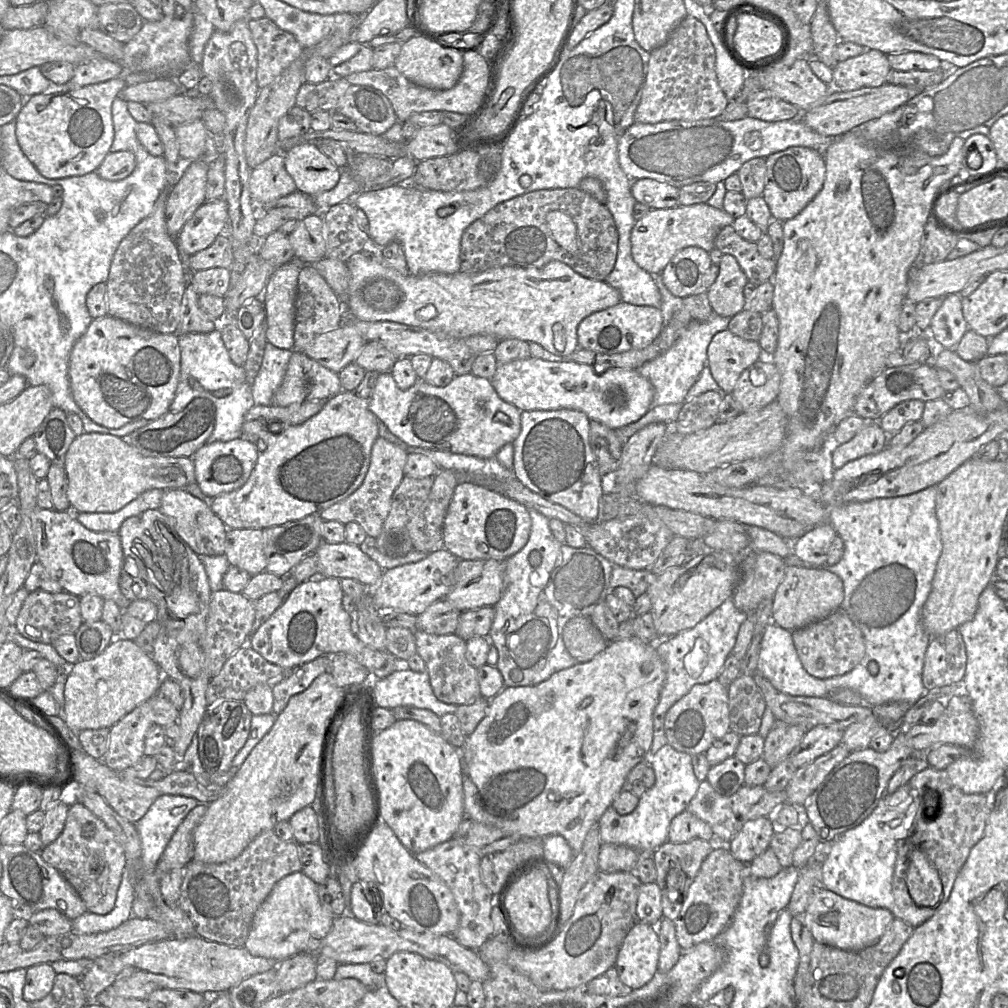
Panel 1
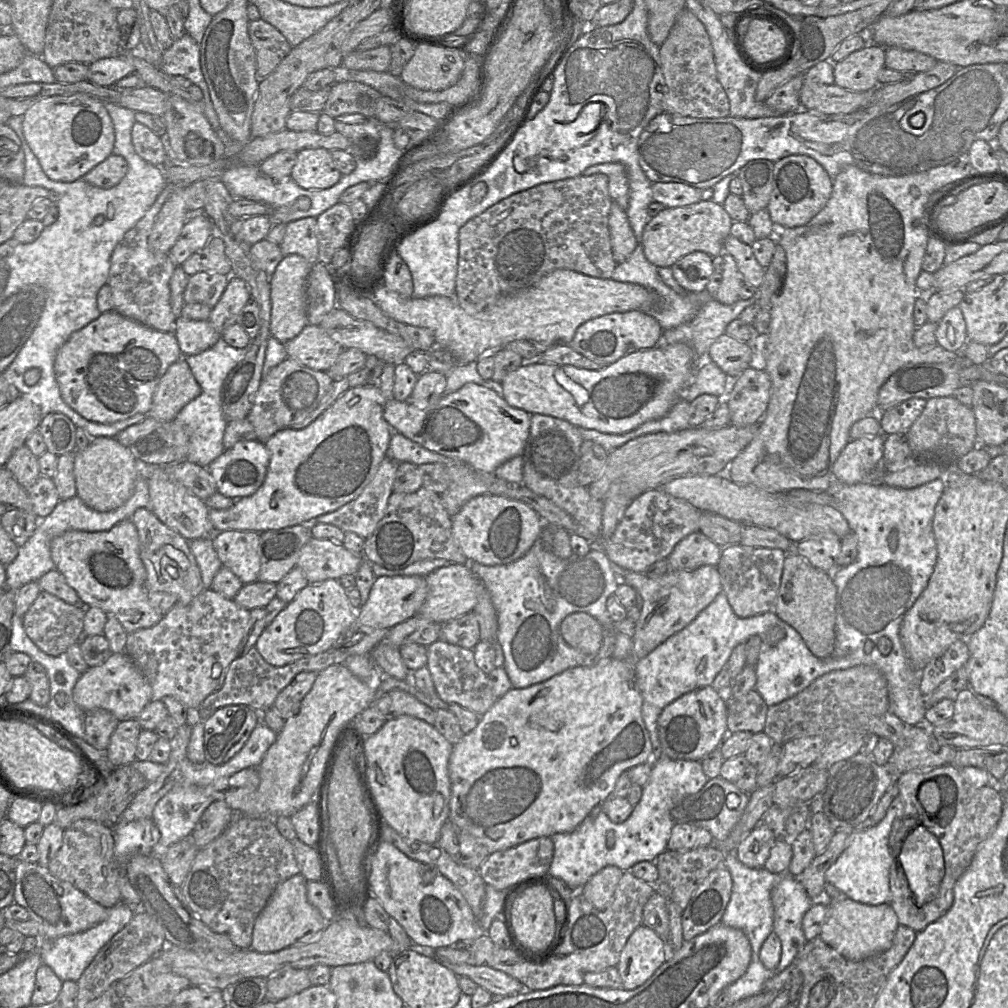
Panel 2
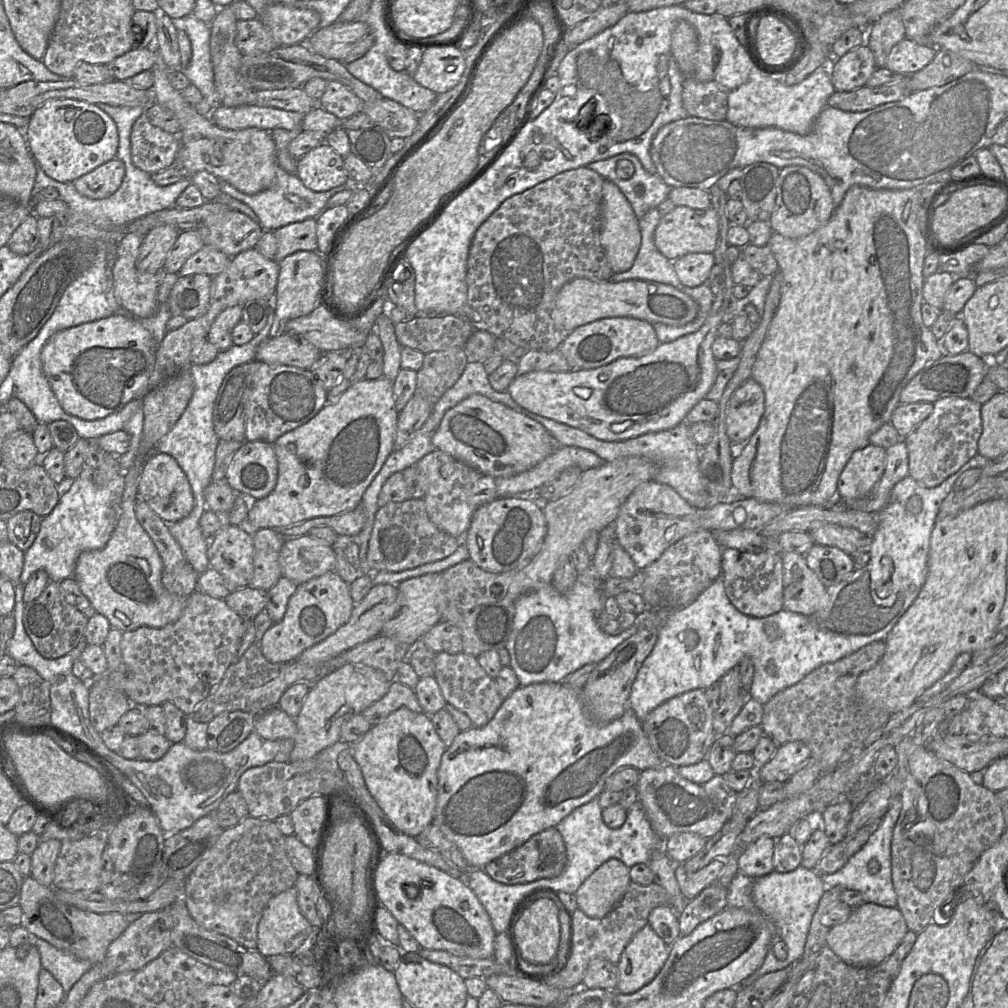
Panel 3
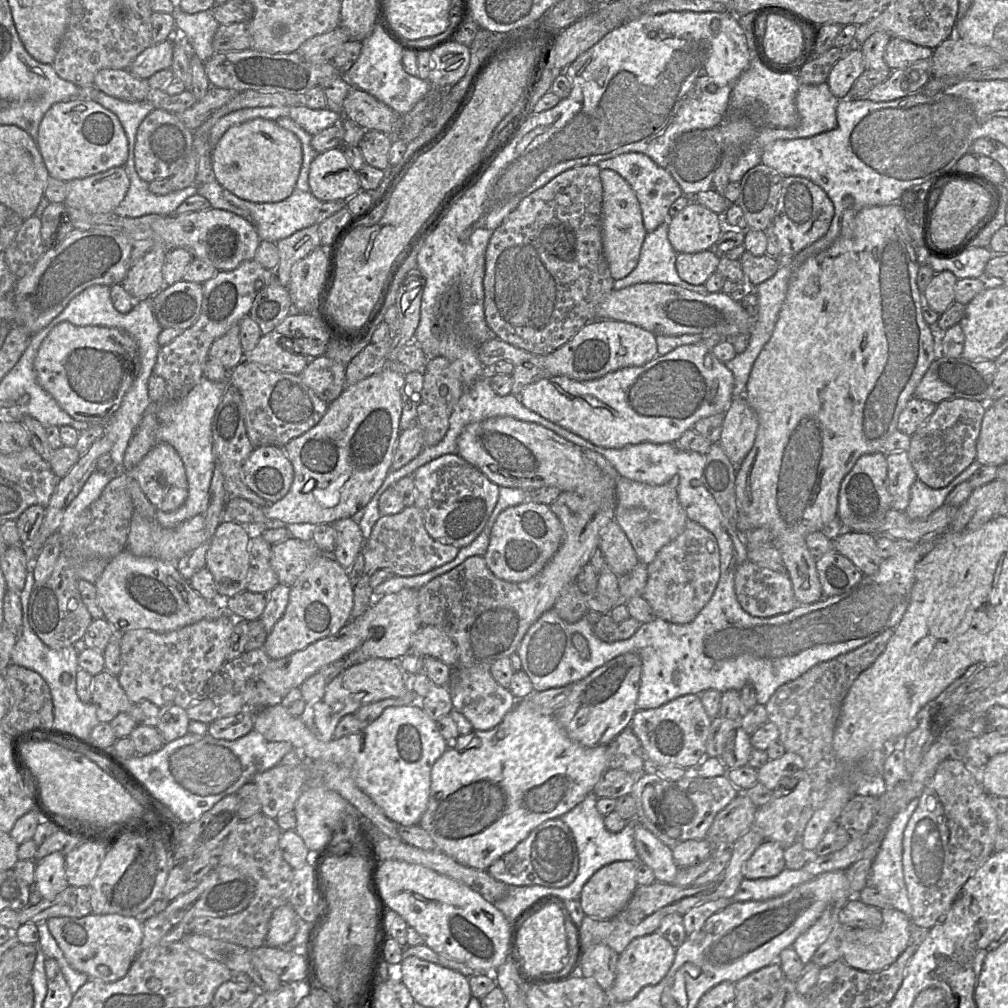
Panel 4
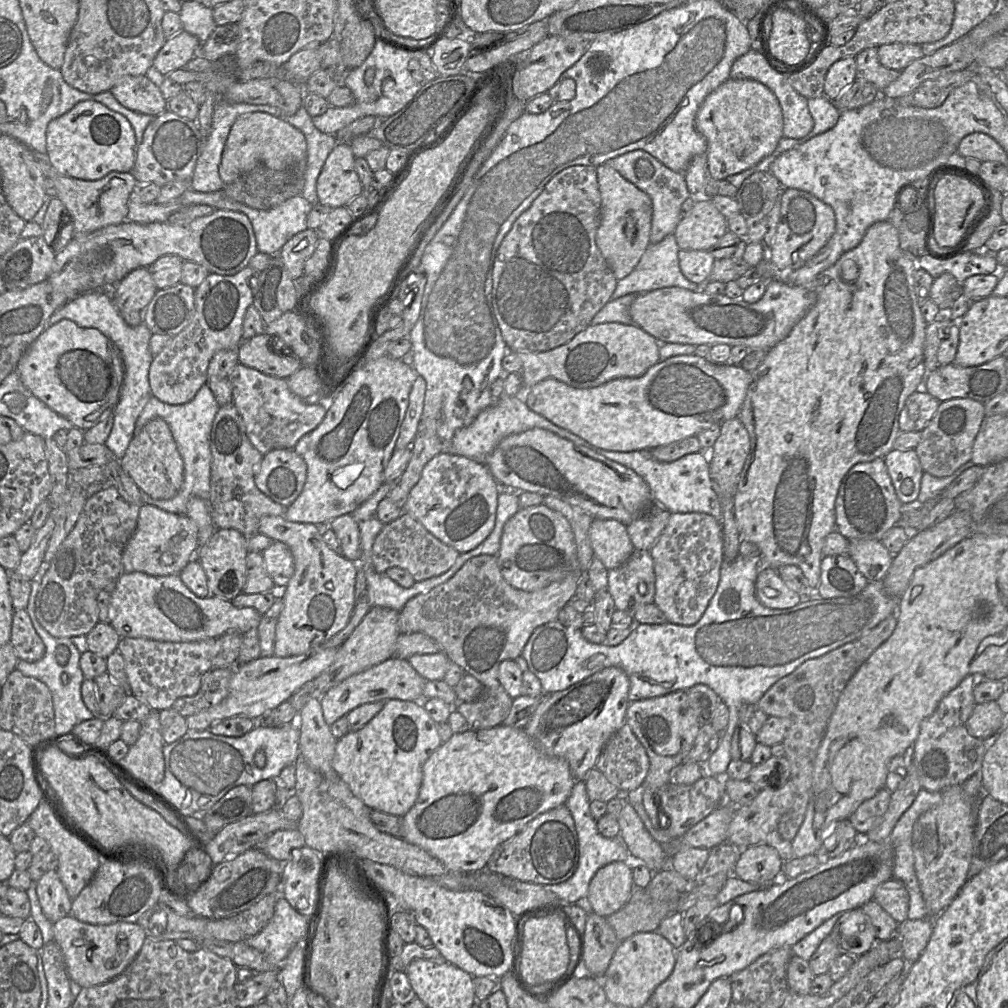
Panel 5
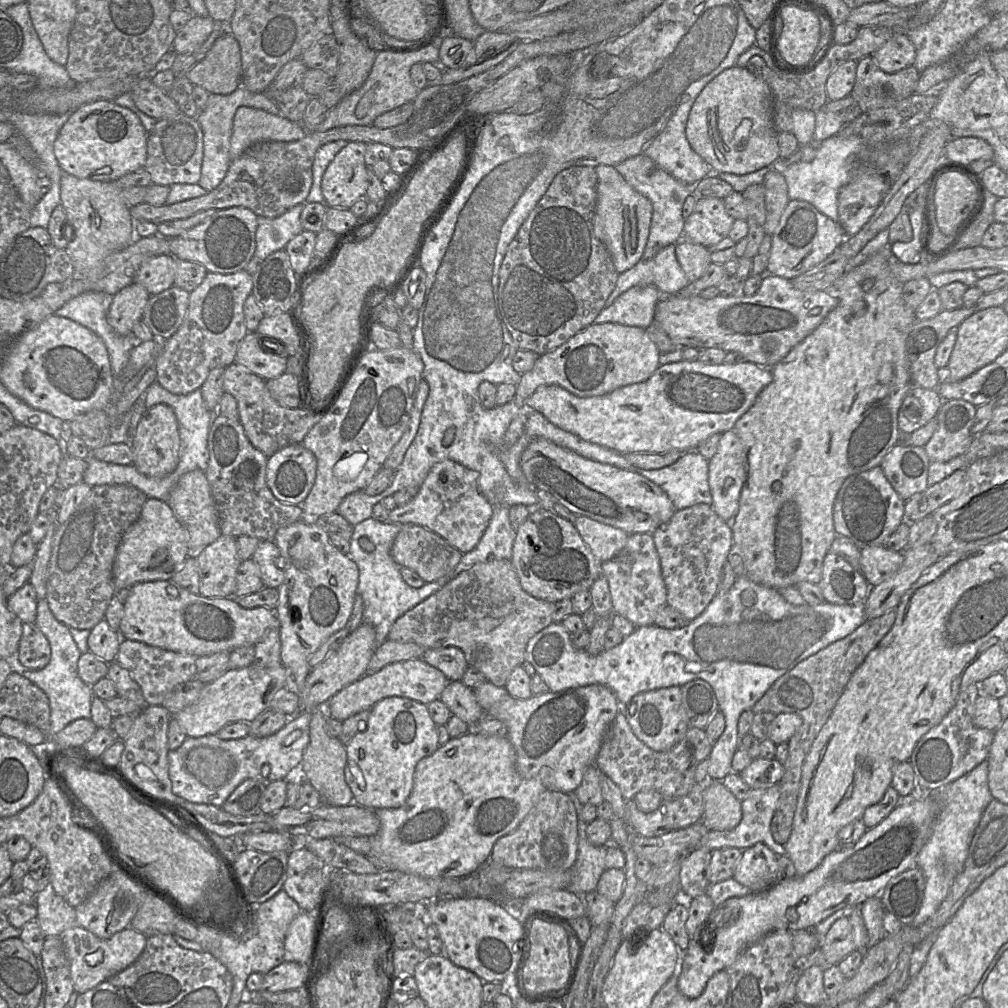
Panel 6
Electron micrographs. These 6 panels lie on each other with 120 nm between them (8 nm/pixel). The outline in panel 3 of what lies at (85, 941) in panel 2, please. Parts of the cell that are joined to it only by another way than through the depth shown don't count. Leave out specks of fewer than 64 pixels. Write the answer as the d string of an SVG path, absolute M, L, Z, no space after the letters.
M33 937L33 944L39 949L42 968L53 974L65 993L93 966L90 961L60 950L42 938Z

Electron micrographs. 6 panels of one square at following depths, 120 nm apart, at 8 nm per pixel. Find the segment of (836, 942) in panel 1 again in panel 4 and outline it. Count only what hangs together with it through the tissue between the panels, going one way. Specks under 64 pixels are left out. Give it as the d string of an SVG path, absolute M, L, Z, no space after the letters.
M894 908L882 911L883 923L876 929L849 929L841 943L842 961L848 966L865 971L879 972L893 964L911 944L910 918Z

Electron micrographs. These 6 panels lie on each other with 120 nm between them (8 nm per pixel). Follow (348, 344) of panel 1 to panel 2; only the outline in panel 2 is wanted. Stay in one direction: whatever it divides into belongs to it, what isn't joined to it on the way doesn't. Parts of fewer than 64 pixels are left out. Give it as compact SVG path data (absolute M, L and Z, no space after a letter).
M306 325L301 333L285 343L288 357L293 358L306 367L327 372L335 363L344 348L336 342L323 328L316 325Z

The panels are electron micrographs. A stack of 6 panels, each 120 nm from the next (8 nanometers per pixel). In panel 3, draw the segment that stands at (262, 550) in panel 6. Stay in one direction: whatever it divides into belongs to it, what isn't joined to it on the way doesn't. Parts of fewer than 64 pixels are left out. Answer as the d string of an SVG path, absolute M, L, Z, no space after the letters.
M309 534L286 539L279 556L282 576L298 586L335 571L335 561L334 548Z

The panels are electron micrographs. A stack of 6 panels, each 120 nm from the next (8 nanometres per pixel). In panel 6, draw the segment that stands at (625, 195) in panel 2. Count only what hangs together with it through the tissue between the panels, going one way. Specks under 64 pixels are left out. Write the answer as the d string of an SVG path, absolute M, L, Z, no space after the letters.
M645 155L628 158L616 164L614 168L634 190L652 203L652 219L642 258L651 259L664 247L676 245L683 238L685 219L682 207L686 198L692 193L692 187L674 178Z

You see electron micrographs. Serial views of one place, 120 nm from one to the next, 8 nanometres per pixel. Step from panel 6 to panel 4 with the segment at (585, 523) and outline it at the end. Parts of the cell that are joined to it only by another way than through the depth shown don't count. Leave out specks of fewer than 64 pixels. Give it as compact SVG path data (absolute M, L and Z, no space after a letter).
M614 519L600 533L600 545L607 566L618 576L629 573L639 559L627 535Z

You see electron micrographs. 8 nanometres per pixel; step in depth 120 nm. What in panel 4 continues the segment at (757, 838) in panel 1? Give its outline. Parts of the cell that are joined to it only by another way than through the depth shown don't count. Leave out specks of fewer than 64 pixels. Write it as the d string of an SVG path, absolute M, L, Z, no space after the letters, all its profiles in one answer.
M764 841L743 863L743 878L757 880L780 874L785 869L784 849L776 842Z

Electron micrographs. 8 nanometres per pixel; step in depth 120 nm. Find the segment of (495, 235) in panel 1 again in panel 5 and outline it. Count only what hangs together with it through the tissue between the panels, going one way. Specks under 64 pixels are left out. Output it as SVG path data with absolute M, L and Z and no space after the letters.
M587 165L569 166L554 175L545 184L543 190L534 199L530 207L514 221L497 249L492 269L493 307L502 337L511 351L548 351L569 342L576 334L591 325L593 317L610 301L617 279L595 243L595 235L599 222L600 192L596 167Z

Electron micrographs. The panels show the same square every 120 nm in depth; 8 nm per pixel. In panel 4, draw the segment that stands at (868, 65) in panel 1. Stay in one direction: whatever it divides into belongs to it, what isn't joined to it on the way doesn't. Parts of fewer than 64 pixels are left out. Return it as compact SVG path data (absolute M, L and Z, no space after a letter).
M861 49L853 50L839 59L827 78L831 93L839 100L848 98L850 89L865 69Z

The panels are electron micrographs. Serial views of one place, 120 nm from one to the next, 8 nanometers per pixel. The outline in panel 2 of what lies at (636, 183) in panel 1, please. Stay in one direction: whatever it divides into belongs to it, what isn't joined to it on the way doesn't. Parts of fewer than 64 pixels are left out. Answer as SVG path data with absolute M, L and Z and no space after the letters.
M658 182L651 185L653 201L661 203L665 208L686 206L701 201L701 189L677 183L677 182Z

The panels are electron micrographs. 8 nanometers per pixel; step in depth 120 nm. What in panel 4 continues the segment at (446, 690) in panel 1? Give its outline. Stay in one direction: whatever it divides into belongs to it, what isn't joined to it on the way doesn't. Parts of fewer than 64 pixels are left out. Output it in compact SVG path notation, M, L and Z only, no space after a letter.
M452 667L447 688L453 708L463 714L475 730L487 731L494 728L516 704L516 698L511 691L500 685L490 671L482 667Z

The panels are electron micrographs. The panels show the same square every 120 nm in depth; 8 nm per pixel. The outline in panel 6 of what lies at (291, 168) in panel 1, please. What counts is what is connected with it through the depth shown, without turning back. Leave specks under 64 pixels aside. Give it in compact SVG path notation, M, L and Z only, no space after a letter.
M348 142L327 166L321 183L324 202L328 207L348 208L359 199L366 198L367 165L365 164L366 143Z

